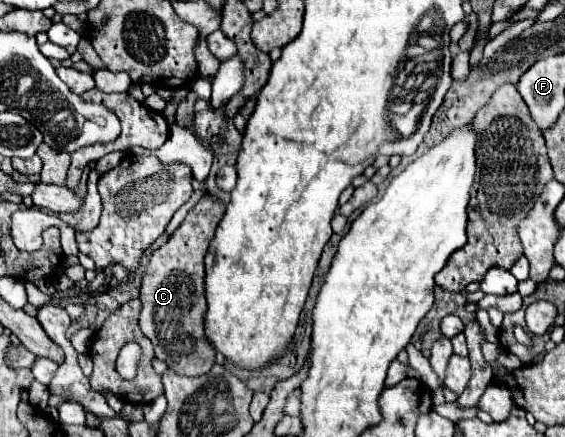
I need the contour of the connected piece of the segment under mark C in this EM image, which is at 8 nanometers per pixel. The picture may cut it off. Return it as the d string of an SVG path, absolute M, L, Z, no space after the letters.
M204 196L188 212L170 240L152 252L152 258L142 272L140 330L154 344L156 358L164 360L176 374L202 376L208 374L214 364L216 352L204 336L204 252L214 238L224 210L226 206L220 200Z

